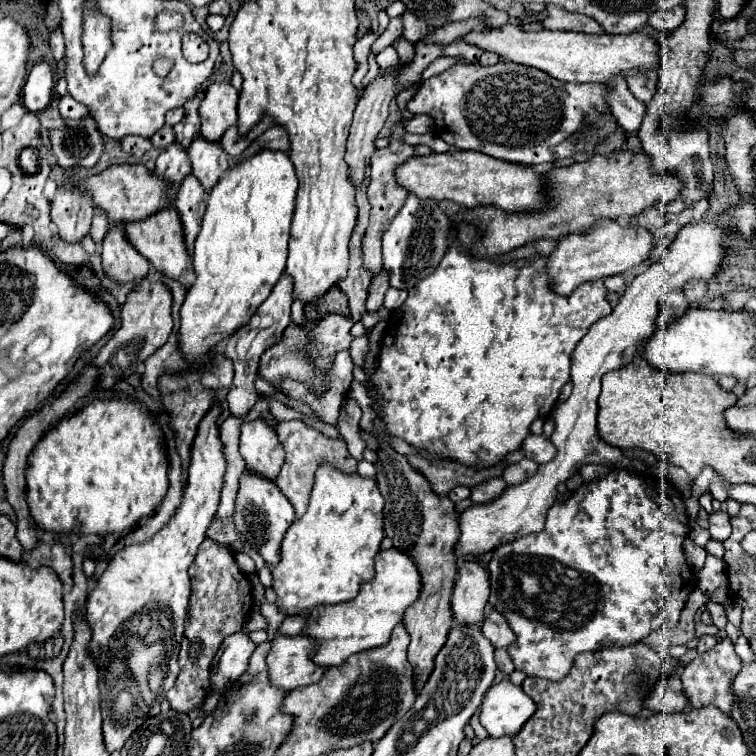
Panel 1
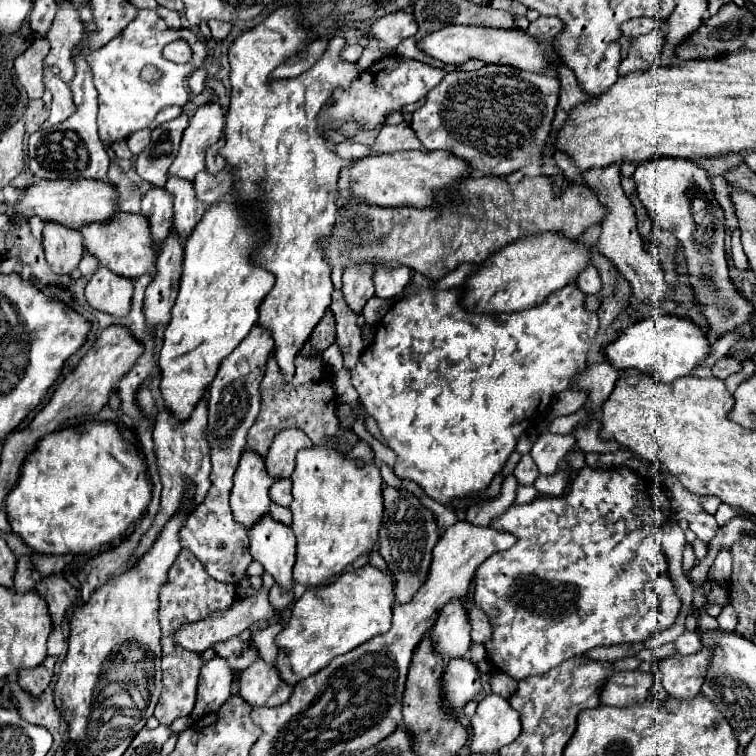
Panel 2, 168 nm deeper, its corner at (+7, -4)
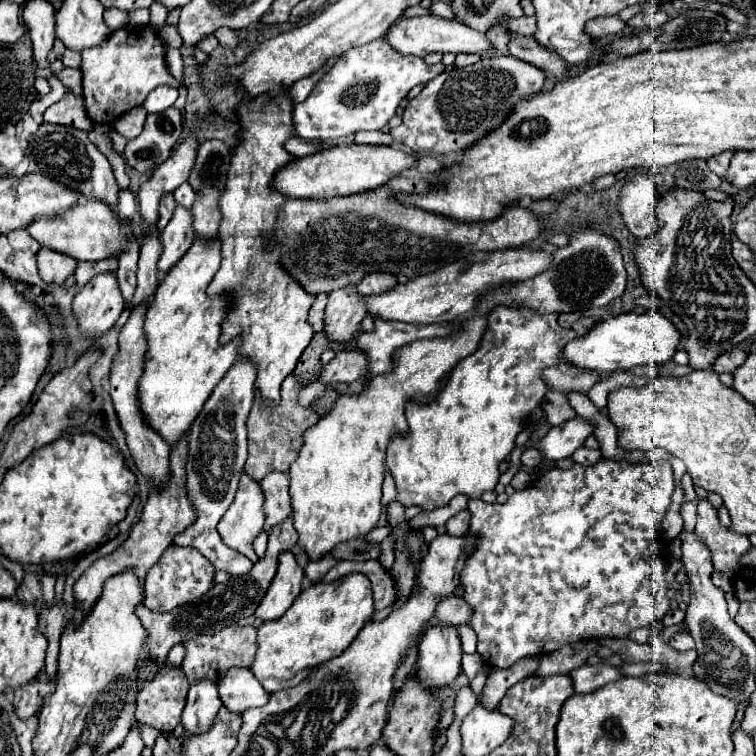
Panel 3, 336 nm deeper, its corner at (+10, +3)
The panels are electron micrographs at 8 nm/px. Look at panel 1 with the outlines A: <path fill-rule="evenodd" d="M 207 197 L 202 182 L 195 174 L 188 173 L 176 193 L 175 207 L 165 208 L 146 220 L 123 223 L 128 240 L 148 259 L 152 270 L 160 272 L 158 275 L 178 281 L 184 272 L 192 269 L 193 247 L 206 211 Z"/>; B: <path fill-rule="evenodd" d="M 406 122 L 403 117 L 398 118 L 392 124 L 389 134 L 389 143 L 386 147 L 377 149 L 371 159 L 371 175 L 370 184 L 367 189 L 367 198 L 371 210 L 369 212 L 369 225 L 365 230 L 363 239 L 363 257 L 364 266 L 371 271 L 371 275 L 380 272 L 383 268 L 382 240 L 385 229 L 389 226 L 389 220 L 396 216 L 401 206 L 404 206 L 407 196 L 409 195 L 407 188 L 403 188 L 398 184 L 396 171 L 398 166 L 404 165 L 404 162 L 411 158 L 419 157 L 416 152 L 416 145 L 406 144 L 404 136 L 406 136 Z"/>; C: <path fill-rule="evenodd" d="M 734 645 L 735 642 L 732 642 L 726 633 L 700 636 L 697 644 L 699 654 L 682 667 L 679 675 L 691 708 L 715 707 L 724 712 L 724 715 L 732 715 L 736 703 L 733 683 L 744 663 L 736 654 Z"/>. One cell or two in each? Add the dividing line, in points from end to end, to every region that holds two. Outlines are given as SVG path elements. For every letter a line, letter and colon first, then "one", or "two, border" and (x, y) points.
A: two, border (175, 206), (183, 225), (187, 250), (191, 254)
B: one
C: two, border (726, 638), (720, 639), (710, 649), (699, 653)

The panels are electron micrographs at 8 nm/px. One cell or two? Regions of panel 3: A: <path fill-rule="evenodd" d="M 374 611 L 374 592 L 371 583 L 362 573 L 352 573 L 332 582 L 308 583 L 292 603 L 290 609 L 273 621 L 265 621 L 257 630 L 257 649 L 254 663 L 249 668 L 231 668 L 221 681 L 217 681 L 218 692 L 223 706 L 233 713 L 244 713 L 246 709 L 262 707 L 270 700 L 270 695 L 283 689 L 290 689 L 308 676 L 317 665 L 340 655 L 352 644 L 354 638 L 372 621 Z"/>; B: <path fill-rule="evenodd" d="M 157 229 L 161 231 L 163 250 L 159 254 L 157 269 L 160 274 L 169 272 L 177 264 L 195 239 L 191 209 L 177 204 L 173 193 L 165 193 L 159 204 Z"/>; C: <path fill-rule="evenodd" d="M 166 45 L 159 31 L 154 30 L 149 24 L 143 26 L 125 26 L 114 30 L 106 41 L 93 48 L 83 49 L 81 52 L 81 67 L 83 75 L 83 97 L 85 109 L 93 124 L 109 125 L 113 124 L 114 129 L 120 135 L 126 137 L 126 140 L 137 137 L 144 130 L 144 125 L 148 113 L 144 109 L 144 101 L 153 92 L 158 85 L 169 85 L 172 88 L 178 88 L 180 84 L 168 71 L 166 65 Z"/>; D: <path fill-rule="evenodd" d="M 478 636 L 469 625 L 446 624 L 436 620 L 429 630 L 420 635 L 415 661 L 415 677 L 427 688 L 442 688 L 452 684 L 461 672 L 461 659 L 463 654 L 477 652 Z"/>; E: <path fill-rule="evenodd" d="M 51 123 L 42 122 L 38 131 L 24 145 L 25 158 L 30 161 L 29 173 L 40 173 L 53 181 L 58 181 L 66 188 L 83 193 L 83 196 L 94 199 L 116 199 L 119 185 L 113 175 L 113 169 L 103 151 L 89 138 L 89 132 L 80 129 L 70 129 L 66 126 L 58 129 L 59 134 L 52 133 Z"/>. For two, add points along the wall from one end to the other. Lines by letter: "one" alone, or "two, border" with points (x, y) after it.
A: two, border (250, 668), (261, 685), (271, 693)
B: two, border (177, 204), (169, 218), (161, 232)
C: two, border (142, 106), (131, 108), (112, 123)
D: two, border (457, 626), (458, 639), (463, 653)
E: one

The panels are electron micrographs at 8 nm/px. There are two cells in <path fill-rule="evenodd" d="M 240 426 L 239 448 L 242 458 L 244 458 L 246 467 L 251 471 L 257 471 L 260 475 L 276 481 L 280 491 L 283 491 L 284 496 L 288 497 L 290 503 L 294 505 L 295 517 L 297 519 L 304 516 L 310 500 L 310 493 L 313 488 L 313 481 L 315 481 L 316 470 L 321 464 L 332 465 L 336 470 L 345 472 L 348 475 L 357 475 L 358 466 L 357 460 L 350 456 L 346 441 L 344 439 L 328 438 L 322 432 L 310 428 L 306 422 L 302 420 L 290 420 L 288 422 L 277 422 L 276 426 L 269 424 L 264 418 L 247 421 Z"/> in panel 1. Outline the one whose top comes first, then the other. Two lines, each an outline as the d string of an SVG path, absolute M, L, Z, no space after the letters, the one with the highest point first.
M264 418L247 421L241 425L239 448L246 467L275 481L286 455L276 426L269 424Z
M302 420L277 422L276 431L280 442L284 445L286 455L275 481L280 491L283 491L284 496L287 496L290 503L294 505L295 517L297 519L304 516L306 512L313 488L313 481L315 481L315 473L321 464L332 465L336 470L345 472L348 475L357 475L356 466L358 466L358 462L350 456L344 439L328 438L322 432L310 428Z

